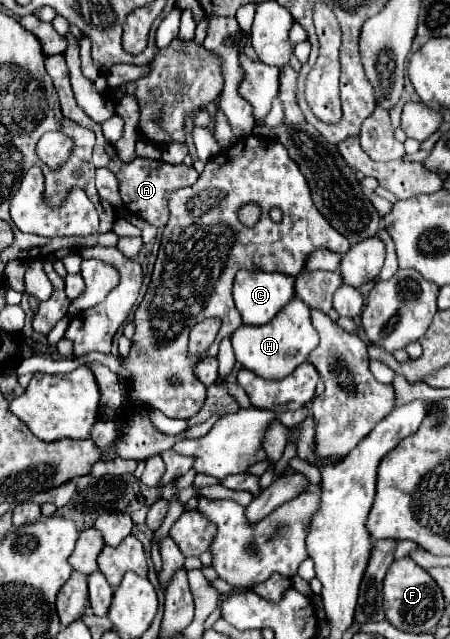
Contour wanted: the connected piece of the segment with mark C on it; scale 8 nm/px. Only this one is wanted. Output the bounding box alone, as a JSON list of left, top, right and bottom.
[233,270,295,324]

